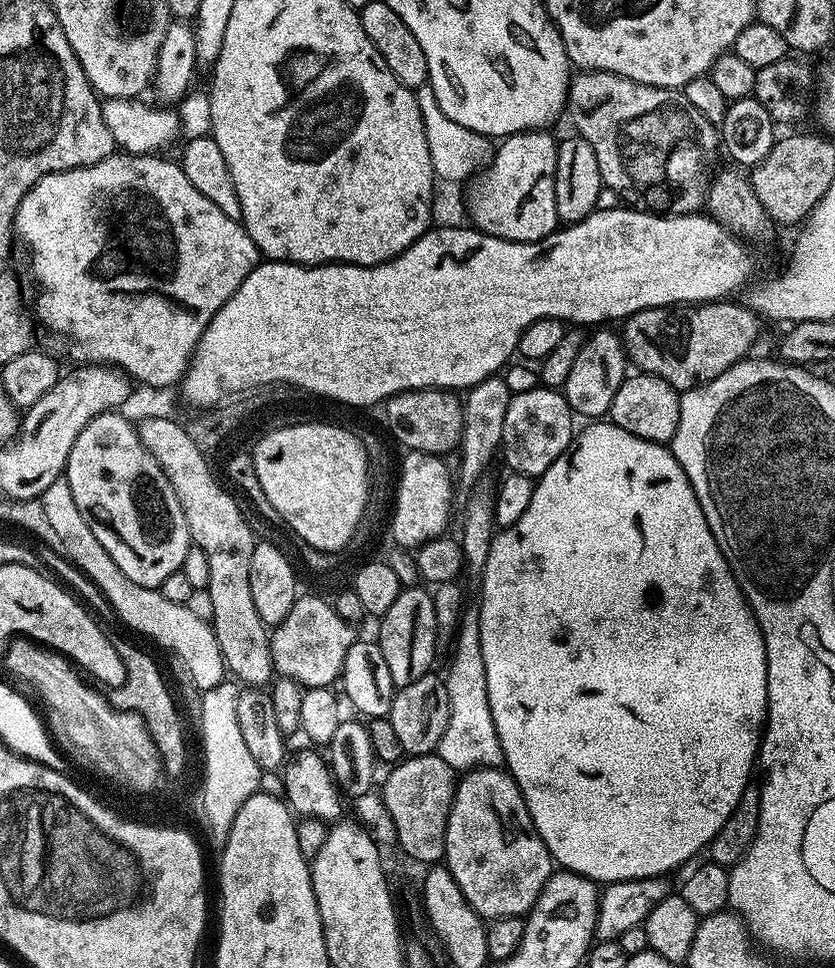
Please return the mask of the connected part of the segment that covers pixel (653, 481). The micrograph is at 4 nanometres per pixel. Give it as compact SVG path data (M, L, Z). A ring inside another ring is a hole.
M604 422L589 423L592 424L589 428L584 428L581 432L579 429L575 433L572 445L546 469L543 476L535 481L536 489L530 498L530 506L526 506L526 514L522 514L522 518L518 518L518 522L514 522L514 526L497 531L493 535L489 546L489 558L482 575L484 585L480 588L478 607L480 609L480 645L482 646L482 662L486 666L490 714L494 718L494 726L498 730L506 771L520 787L530 818L553 861L561 869L576 872L579 876L585 876L587 880L610 885L615 884L617 880L646 880L663 877L668 874L664 872L678 867L679 864L686 863L695 852L703 853L718 834L718 830L722 830L726 818L730 818L734 806L738 806L742 794L750 787L751 780L748 779L752 776L752 768L754 772L758 764L760 741L768 719L768 663L766 662L764 636L760 633L760 623L757 622L756 615L752 613L752 607L748 605L744 591L738 586L714 534L709 530L706 514L702 510L692 489L692 483L686 478L680 463L675 460L665 445L638 438L634 434L622 430L617 424L600 423Z

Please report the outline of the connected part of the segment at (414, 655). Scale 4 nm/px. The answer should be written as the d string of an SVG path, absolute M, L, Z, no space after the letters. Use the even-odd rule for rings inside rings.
M427 588L401 589L390 608L379 619L376 643L382 650L386 666L390 668L391 680L395 687L404 687L420 676L431 671L436 650L435 602L433 593Z

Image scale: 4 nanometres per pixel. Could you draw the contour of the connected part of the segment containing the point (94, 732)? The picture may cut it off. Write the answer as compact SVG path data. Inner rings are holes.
M15 637L6 652L6 670L12 674L18 672L18 676L32 676L38 680L50 710L45 714L46 725L53 741L61 748L66 748L70 744L70 750L73 754L73 761L90 762L100 766L100 770L120 778L120 782L134 786L134 788L146 788L152 786L158 778L158 774L163 770L161 756L158 754L158 748L154 744L152 736L149 734L148 727L145 726L145 720L136 712L126 712L113 708L107 699L92 690L78 675L70 660L59 652L44 647L29 637Z

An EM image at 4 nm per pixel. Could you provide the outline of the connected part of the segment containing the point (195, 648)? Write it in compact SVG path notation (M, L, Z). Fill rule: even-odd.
M134 582L132 588L101 588L100 592L108 599L108 605L125 629L133 628L149 636L154 643L169 648L192 671L192 680L201 693L225 683L226 665L218 638L211 623L205 617L203 620L192 606L170 602L170 598L163 596L159 590L138 586L138 582Z

